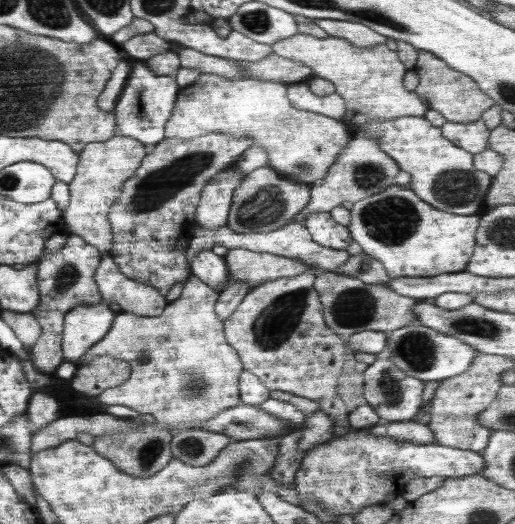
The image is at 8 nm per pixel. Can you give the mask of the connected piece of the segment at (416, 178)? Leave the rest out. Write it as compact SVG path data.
M405 116L391 120L373 120L366 127L366 135L372 138L381 148L381 151L389 154L389 157L399 165L401 171L409 173L410 184L407 186L417 194L421 201L425 201L434 209L452 215L474 215L479 214L485 206L492 176L483 171L475 169L473 154L465 149L456 147L443 137L439 127L433 127L424 116Z

